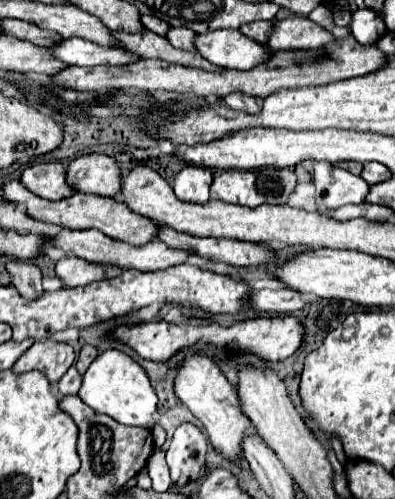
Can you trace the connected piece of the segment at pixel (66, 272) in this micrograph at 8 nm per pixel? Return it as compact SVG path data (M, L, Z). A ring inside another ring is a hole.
M63 257L57 267L57 275L63 279L65 287L75 287L75 285L89 285L95 281L119 277L123 271L115 265L99 265L99 263L87 263L79 257Z

